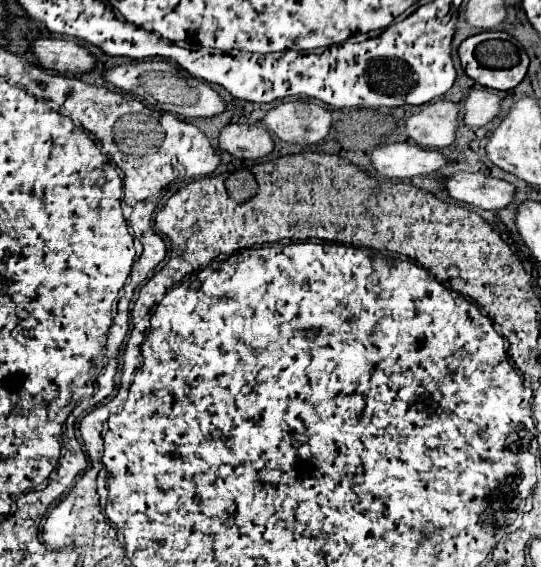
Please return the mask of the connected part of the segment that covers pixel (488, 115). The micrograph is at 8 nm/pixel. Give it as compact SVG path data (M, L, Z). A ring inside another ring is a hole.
M474 90L470 92L466 104L464 104L464 122L470 126L486 126L500 114L500 96L490 90Z

